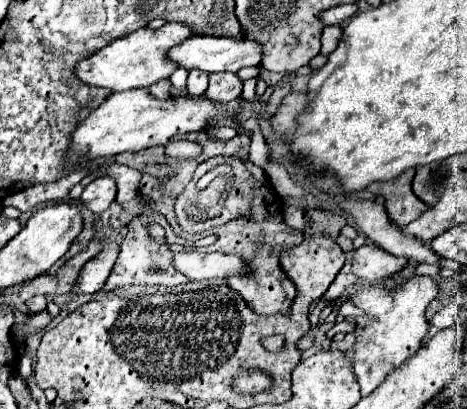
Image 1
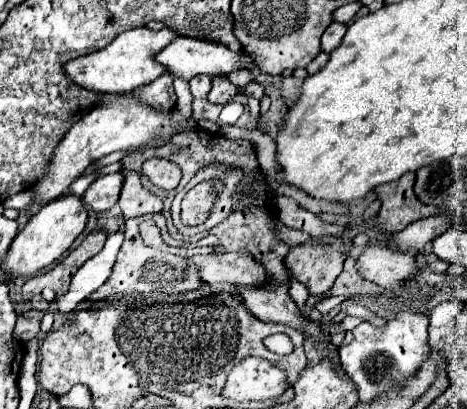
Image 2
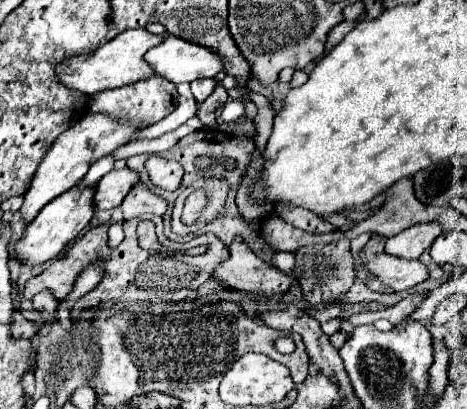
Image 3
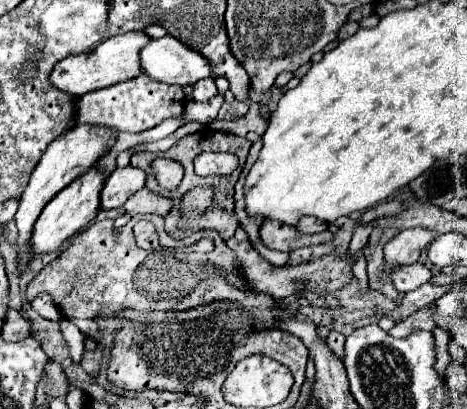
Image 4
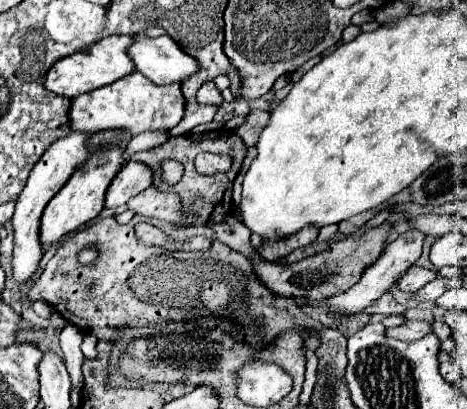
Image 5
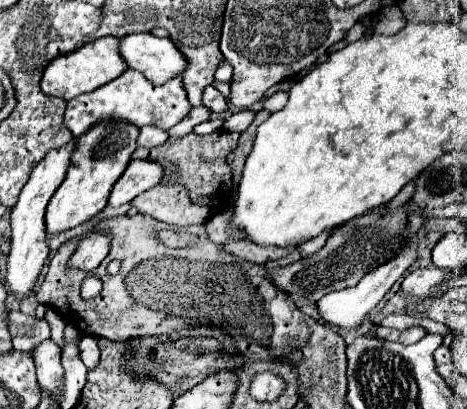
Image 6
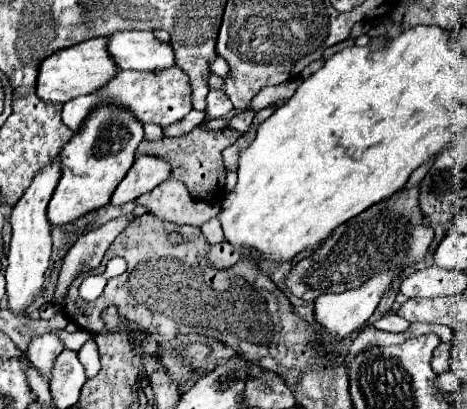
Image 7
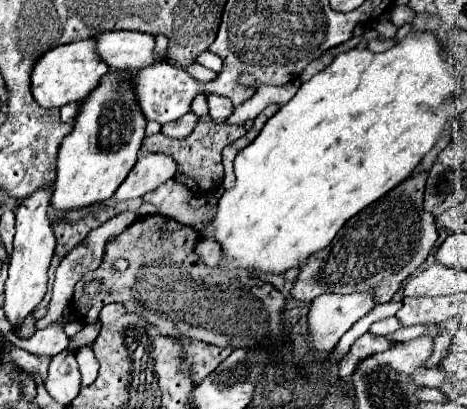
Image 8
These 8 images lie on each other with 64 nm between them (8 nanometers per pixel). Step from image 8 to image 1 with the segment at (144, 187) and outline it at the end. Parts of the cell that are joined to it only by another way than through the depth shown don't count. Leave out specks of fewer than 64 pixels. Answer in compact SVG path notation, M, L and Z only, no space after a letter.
M104 176L104 178L94 178L82 192L80 196L80 204L86 206L90 212L100 214L104 210L108 210L108 206L112 204L112 200L116 198L116 184L112 178Z

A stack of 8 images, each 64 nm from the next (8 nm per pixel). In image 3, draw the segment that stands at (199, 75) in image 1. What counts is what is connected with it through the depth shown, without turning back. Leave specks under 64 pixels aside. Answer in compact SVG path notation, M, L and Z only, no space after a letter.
M200 78L200 80L194 80L194 82L190 82L194 98L196 98L198 102L206 100L206 98L208 98L208 94L212 94L212 88L214 88L214 84L216 84L216 80L214 80L214 78Z

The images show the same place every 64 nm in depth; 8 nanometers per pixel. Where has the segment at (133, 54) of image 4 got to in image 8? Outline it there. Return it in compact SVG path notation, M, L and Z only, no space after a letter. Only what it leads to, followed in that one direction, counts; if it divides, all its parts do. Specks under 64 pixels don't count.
M94 38L64 44L64 46L52 48L50 52L46 52L34 64L32 94L34 94L34 100L40 106L44 106L44 108L60 108L60 106L64 106L64 104L68 104L72 100L84 100L86 96L90 96L98 88L102 76L108 74L108 72L110 72L110 68L100 58Z

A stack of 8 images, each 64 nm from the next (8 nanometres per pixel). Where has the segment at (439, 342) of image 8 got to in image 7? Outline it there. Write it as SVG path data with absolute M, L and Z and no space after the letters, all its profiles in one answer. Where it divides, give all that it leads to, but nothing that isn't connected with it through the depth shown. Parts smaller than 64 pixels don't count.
M440 342L440 346L434 350L434 358L432 358L432 368L436 374L448 372L448 360L450 360L450 344L448 342Z

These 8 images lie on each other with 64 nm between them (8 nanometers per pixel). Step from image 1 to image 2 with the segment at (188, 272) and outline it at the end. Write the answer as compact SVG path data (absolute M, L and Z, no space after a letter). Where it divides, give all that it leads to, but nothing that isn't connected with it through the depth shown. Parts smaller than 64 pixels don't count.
M224 252L188 258L188 268L196 270L202 282L230 282L256 286L266 280L264 268L248 252Z

